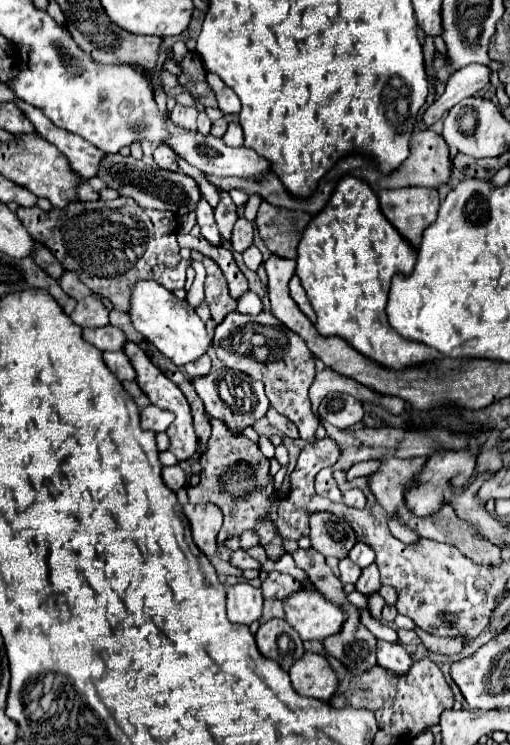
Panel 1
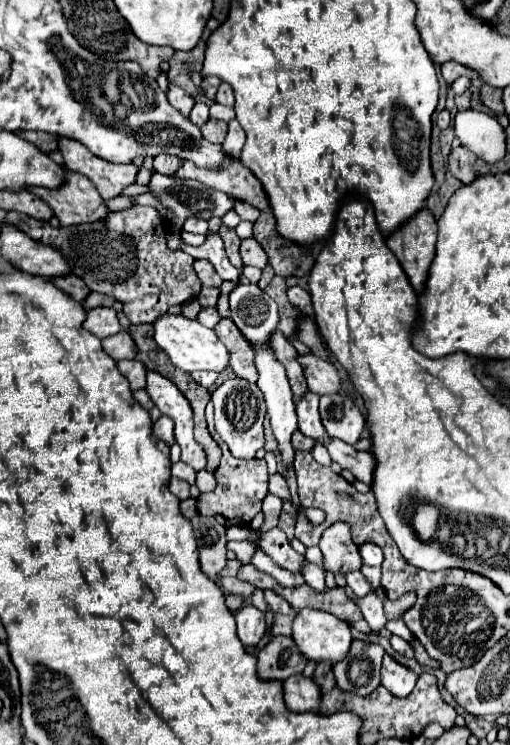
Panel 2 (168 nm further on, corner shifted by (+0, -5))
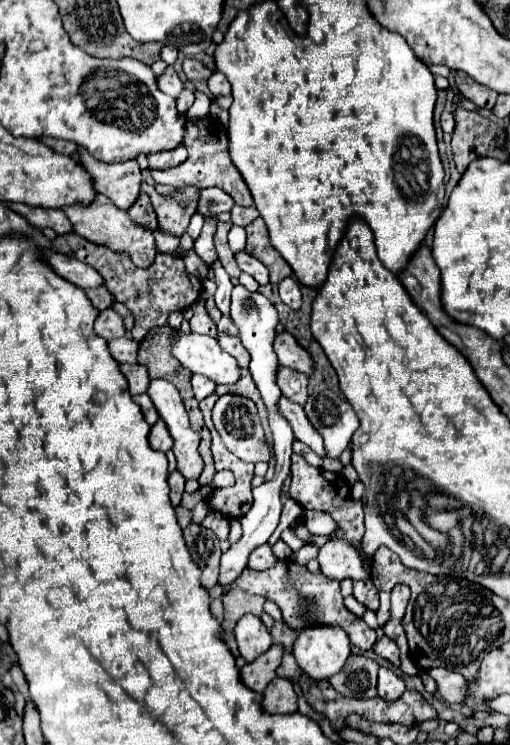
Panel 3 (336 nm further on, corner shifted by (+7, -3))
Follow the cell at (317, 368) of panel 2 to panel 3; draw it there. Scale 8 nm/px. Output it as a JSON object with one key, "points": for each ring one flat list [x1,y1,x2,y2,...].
{"points":[[287,331,283,333,277,333,275,341,273,341,273,349,279,357,279,363,283,363,285,367,291,367,291,369,297,369,305,375,311,375,313,373,313,361,311,361,311,355,295,341,295,337]]}

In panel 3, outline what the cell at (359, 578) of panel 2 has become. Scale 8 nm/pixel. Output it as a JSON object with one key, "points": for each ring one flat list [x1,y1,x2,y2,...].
{"points":[[371,579,355,581,353,595,355,595,355,599,357,599,361,605,365,605,367,609,371,609,371,611,377,611,377,609,379,609,379,591,377,591,377,587,373,585]]}

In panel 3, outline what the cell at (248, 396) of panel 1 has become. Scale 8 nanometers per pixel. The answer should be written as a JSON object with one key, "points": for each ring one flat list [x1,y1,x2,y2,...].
{"points":[[237,395,219,397,219,401,213,407,213,423,215,423,217,431,219,431,225,447,233,455,237,455,239,459,249,461,249,463,259,463,259,461,269,463,271,461,271,449,269,449,269,445,265,441,263,427,261,427,259,415,257,415,257,407,255,407,255,403,251,399,237,397]]}

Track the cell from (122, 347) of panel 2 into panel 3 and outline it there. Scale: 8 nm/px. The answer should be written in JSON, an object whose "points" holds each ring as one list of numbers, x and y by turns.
{"points":[[129,337,109,341,109,351,119,363,137,363,137,347,139,343]]}

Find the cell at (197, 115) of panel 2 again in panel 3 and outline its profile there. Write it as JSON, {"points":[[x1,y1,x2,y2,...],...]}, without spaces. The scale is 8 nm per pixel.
{"points":[[183,89,183,91,179,93,179,99,177,99,177,111,179,111,181,115,185,115,187,109,193,105,193,99,195,99,193,91,191,91,191,89]]}

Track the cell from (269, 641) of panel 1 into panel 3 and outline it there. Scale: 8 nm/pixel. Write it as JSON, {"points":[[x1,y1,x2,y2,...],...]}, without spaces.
{"points":[[271,645,267,653,257,657,253,663,247,663,239,673,243,685,247,685,251,691,261,693,275,677,275,669,281,665,281,655,283,655,283,647]]}

